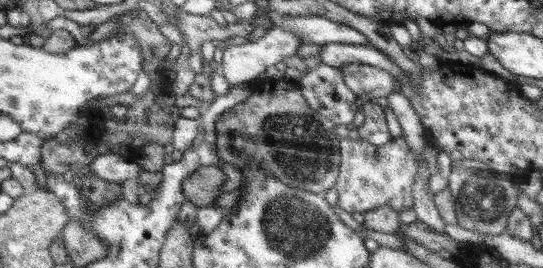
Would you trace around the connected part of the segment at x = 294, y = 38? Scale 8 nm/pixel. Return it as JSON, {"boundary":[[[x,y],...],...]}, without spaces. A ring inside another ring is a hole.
{"boundary":[[[273,26],[262,37],[257,37],[254,42],[249,41],[246,44],[227,47],[223,51],[223,62],[219,70],[223,71],[227,83],[233,88],[241,83],[255,80],[261,73],[266,73],[267,67],[273,67],[276,63],[282,62],[284,58],[295,56],[301,44],[303,44],[303,39],[297,31]]]}

